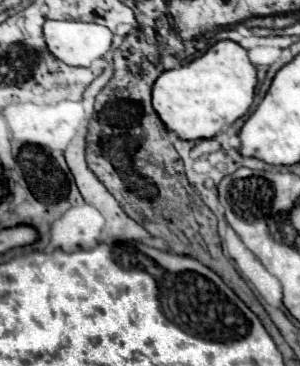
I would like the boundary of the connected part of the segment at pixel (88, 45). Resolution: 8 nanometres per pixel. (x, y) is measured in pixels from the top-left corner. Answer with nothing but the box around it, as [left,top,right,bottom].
[42,21,112,67]

